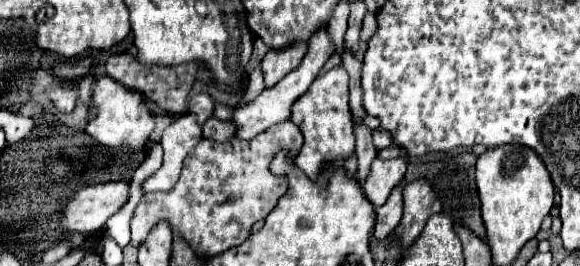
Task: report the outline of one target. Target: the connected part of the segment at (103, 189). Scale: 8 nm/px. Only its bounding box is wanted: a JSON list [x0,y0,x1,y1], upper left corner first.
[62,180,130,232]

